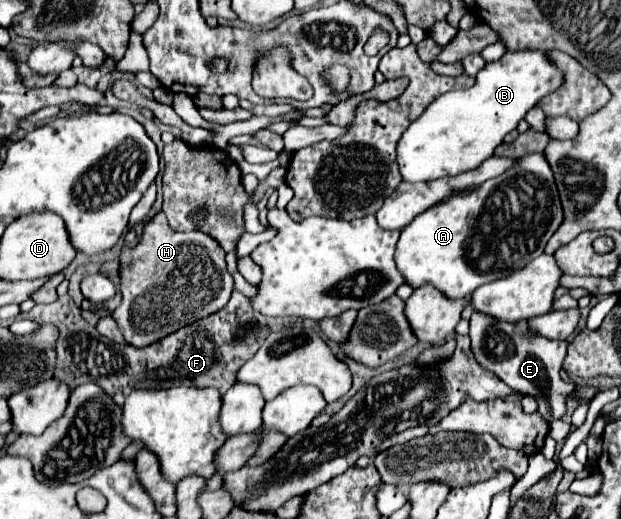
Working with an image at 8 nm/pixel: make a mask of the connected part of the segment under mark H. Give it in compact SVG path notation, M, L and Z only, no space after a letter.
M158 212L154 218L150 218L144 224L144 232L140 236L140 242L134 248L124 246L120 254L120 292L122 302L112 312L112 318L118 322L118 328L122 330L122 336L132 346L150 346L152 342L158 342L160 338L166 338L168 334L206 318L208 314L216 314L216 310L222 310L228 304L228 298L234 290L234 280L226 270L226 252L222 246L212 240L204 232L176 232L168 226L164 212Z

